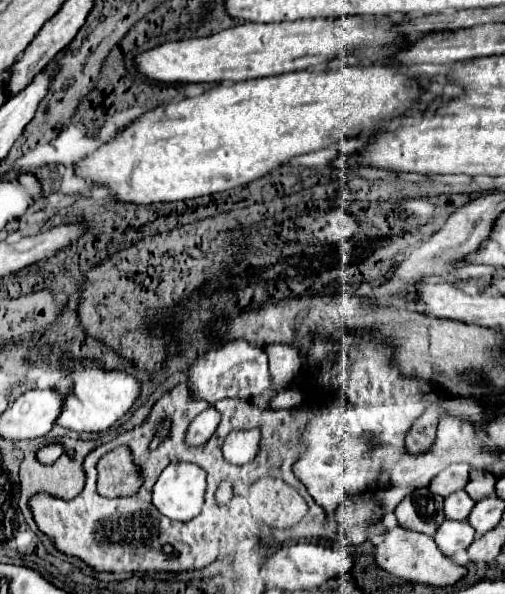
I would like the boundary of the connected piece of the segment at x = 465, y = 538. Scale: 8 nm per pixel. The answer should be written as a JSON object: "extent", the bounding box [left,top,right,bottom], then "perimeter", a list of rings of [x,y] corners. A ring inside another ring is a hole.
{"extent":[434,520,476,556],"perimeter":[[[446,520],[442,528],[438,528],[438,532],[434,534],[434,542],[438,544],[444,556],[454,554],[456,550],[466,550],[474,542],[474,538],[476,536],[470,524],[454,522],[454,520]]]}

